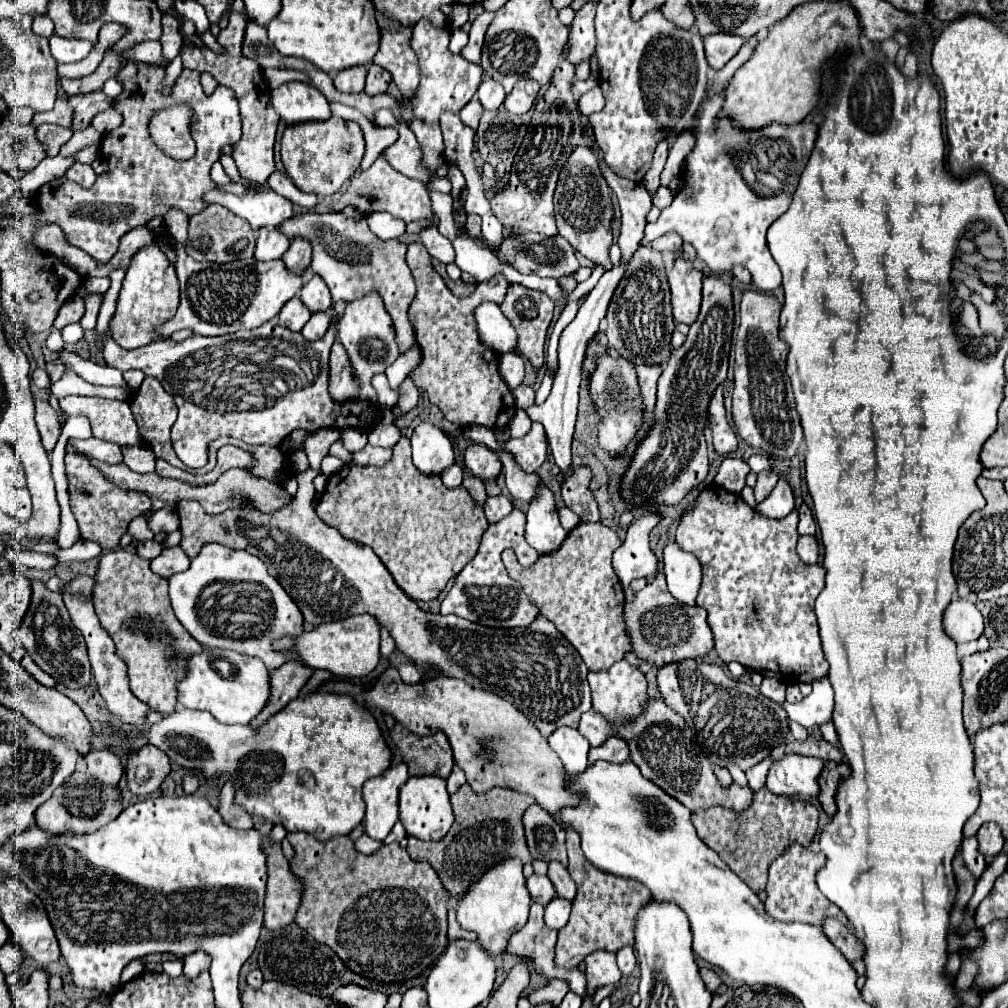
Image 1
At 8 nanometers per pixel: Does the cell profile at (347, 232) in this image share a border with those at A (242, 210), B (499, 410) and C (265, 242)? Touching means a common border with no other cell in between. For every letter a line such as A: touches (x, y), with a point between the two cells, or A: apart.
A: touches (284, 220)
B: touches (412, 298)
C: touches (282, 234)

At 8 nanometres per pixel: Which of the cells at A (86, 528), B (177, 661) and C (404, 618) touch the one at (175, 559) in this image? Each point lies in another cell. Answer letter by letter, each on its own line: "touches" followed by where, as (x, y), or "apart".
A: apart
B: touches (155, 572)
C: touches (184, 552)

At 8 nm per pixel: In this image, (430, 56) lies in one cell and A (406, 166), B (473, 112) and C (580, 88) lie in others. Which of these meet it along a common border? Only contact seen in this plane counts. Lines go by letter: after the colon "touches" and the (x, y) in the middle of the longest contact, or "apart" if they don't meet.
A: touches (420, 149)
B: touches (467, 103)
C: apart

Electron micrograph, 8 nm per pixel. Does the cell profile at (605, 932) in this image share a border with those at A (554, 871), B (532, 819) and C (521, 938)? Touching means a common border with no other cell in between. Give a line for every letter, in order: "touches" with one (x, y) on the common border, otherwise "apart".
A: touches (573, 882)
B: touches (566, 846)
C: touches (553, 956)

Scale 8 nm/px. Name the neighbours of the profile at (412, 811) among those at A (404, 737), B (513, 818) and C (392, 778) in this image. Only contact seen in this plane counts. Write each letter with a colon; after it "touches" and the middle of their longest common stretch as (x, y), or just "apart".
A: touches (429, 775)
B: touches (445, 833)
C: touches (398, 797)

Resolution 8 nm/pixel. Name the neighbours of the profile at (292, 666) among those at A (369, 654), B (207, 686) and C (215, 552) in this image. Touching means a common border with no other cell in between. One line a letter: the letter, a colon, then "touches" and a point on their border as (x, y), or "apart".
A: touches (303, 662)
B: touches (269, 698)
C: touches (281, 665)

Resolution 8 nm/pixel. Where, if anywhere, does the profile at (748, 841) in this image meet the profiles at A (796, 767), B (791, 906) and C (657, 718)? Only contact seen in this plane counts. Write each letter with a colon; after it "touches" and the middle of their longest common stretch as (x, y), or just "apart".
A: touches (781, 794)
B: touches (778, 856)
C: touches (727, 808)

